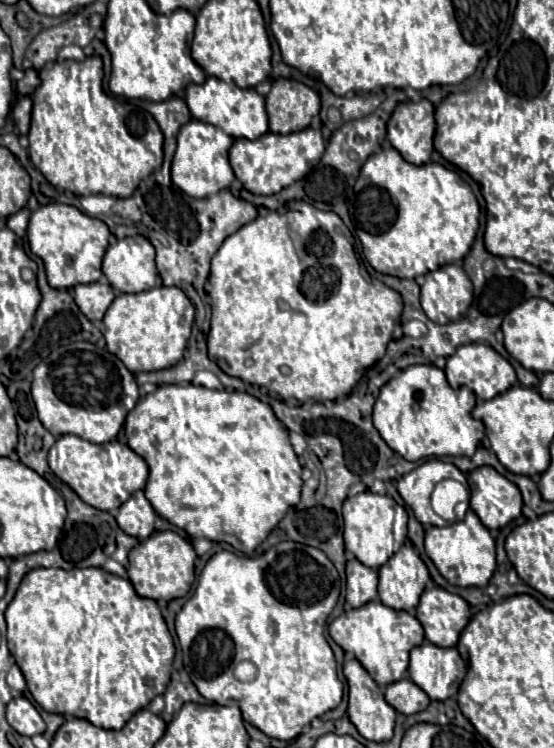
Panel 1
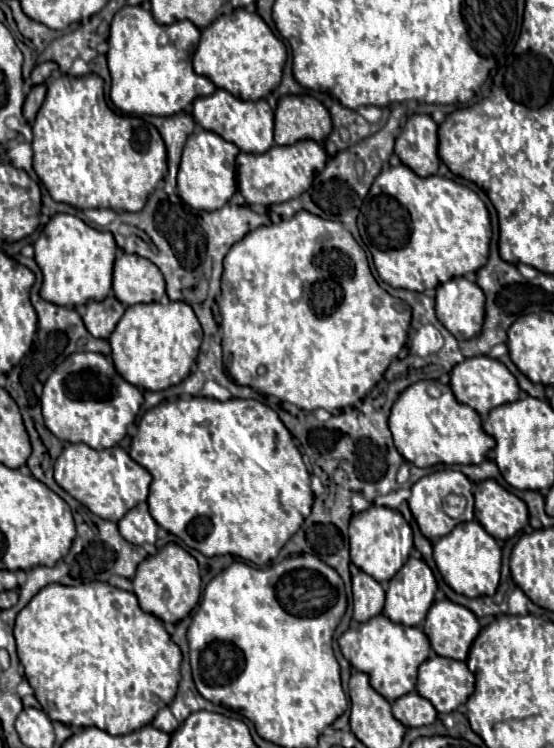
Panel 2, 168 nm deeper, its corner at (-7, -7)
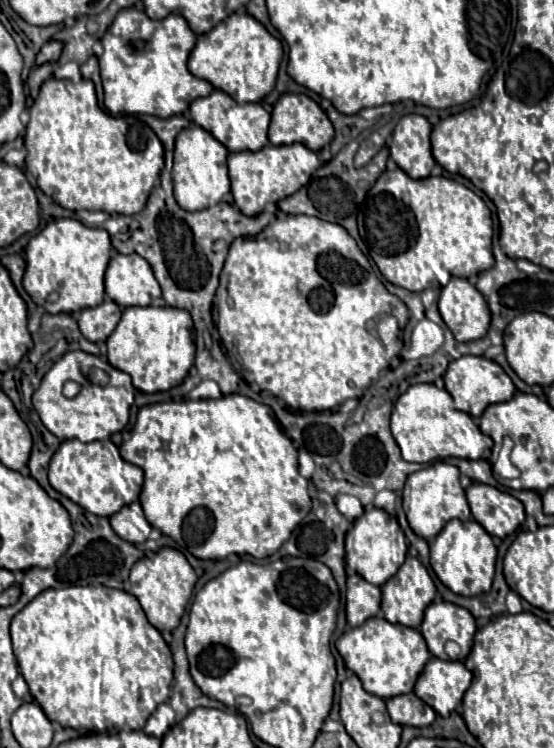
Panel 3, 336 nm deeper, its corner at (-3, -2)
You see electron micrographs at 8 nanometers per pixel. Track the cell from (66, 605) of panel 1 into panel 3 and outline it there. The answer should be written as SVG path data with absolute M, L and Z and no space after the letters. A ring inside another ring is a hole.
M107 586L47 588L13 616L10 636L19 670L31 694L47 718L61 726L89 728L97 732L121 728L141 730L153 710L169 700L173 654L159 630L147 622L137 598L125 590Z

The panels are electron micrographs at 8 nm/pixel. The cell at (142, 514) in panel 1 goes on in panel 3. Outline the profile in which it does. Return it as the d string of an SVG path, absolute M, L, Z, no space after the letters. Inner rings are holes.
M139 502L123 506L123 510L119 510L117 514L113 514L109 520L111 520L113 530L123 540L127 540L131 544L141 544L151 534L151 524L147 522L147 518L145 518L143 508L141 508Z

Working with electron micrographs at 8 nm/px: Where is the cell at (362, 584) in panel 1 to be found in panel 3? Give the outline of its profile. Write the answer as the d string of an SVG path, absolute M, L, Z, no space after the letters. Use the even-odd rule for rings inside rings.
M357 572L347 576L347 622L361 626L367 618L377 616L381 606L381 588L369 584Z

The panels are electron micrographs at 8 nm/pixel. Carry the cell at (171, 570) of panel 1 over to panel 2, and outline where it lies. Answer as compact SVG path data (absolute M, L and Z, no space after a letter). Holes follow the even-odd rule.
M169 543L159 553L147 557L133 577L133 593L139 599L139 607L145 613L155 615L163 623L179 623L185 619L201 597L201 577L197 561L179 545Z

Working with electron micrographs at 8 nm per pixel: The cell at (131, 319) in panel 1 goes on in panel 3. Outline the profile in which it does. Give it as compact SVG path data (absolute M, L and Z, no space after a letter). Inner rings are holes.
M129 306L107 338L107 348L109 364L127 372L137 390L147 394L169 390L183 382L195 360L191 314L171 306Z

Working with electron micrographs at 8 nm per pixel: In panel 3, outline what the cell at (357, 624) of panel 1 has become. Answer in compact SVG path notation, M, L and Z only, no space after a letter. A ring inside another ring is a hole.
M379 616L369 618L361 626L345 630L337 638L335 646L345 660L345 666L359 676L363 688L383 700L411 692L417 676L431 658L425 638L419 630L401 624L391 624Z

